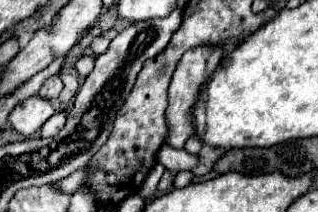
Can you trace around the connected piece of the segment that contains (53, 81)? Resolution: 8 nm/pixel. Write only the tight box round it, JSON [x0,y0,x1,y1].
[38,75,62,101]

